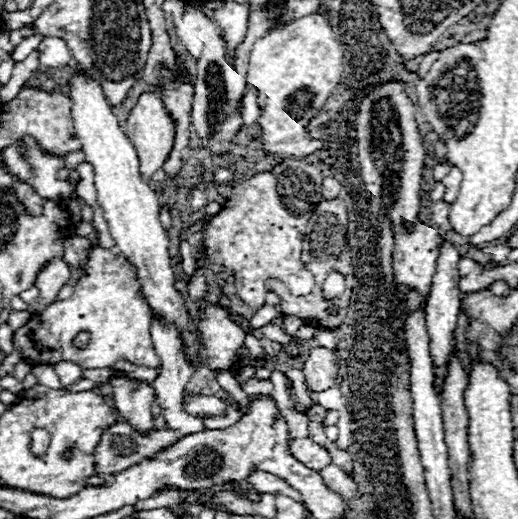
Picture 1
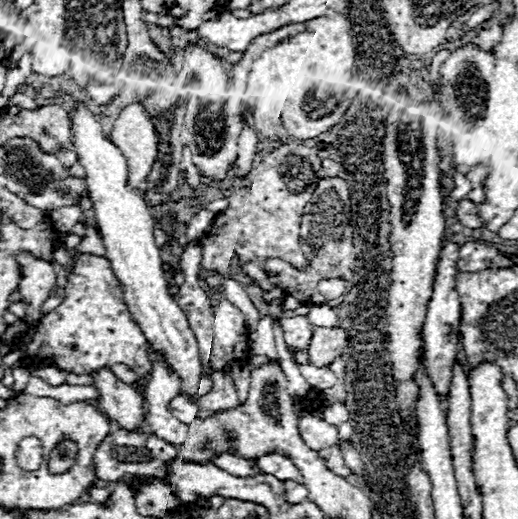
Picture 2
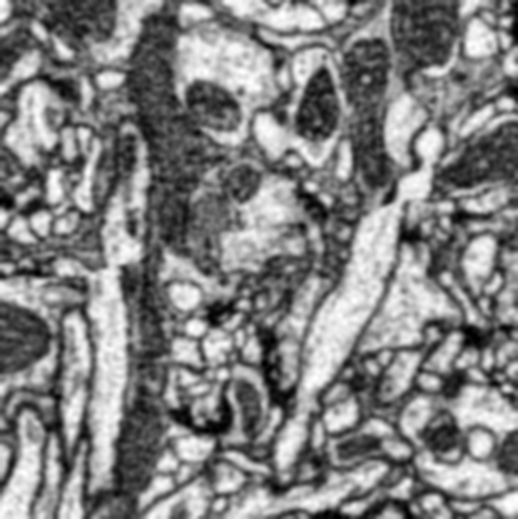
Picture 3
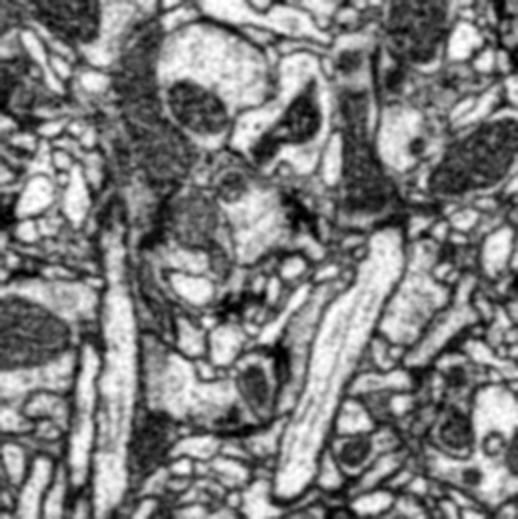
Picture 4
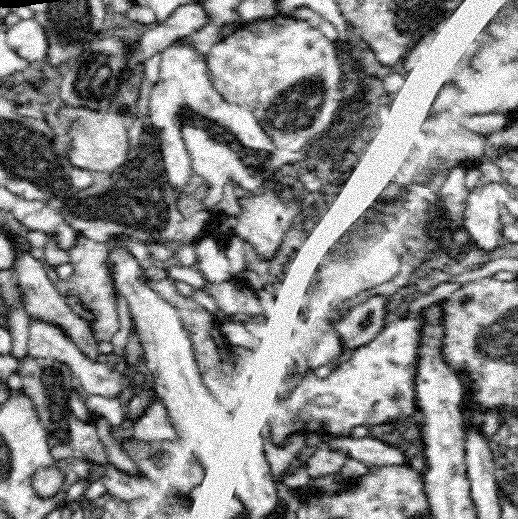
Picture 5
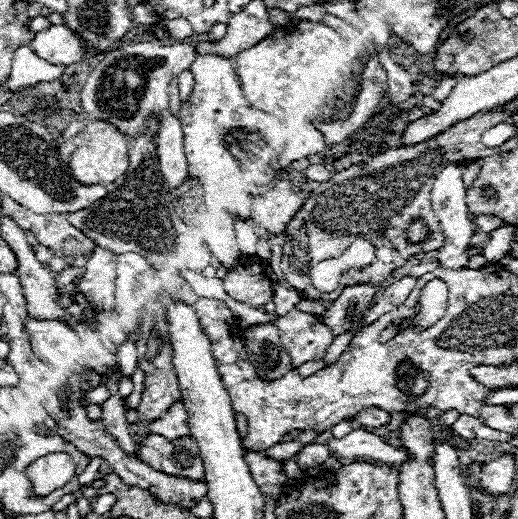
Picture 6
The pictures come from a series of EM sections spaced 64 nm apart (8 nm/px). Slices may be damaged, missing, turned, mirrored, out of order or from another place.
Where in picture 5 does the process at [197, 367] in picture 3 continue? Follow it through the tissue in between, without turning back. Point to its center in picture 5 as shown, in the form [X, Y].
[367, 320]

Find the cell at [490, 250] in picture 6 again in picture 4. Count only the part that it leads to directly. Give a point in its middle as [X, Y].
[24, 231]

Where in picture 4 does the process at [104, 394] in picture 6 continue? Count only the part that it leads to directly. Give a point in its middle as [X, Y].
[399, 405]

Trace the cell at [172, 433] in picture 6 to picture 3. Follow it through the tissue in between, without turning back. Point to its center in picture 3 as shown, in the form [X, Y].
[338, 418]

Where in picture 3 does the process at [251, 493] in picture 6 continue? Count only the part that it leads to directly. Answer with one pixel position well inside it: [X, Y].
[330, 340]

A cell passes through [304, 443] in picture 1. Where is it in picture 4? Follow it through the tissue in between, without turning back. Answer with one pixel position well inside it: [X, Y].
[205, 446]

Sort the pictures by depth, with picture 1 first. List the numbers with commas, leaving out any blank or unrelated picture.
1, 2, 3, 4, 5, 6

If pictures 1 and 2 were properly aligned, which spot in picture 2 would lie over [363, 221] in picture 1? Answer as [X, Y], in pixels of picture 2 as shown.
[363, 201]

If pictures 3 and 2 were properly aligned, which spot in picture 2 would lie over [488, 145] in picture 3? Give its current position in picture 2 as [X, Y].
[43, 164]

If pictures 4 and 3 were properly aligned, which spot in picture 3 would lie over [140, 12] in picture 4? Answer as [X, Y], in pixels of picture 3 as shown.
[152, 9]

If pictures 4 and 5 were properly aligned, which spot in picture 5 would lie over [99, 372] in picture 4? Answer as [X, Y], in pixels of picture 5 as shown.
[454, 375]

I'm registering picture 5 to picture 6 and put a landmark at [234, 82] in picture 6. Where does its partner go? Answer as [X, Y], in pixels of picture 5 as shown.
[204, 72]

